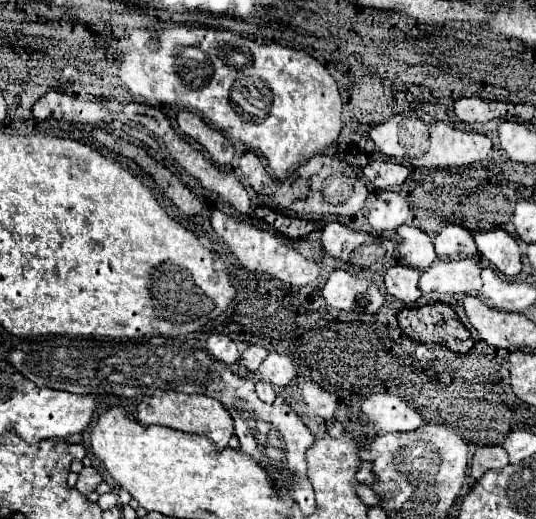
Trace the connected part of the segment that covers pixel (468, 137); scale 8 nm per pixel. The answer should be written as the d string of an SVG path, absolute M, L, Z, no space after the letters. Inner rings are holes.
M429 121L429 143L421 157L413 157L413 167L463 167L483 161L493 151L489 137L463 133L441 121Z

